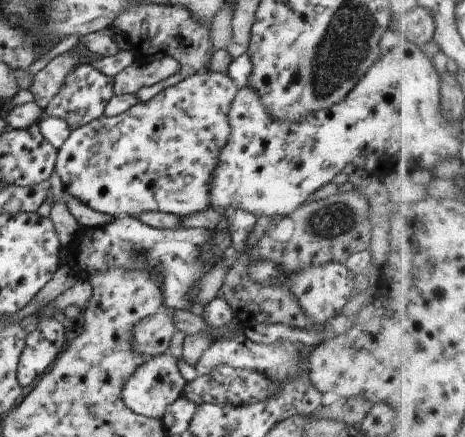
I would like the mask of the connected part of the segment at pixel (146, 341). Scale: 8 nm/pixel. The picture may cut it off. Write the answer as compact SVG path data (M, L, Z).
M163 308L134 327L133 348L145 359L164 354L176 333L173 313Z

